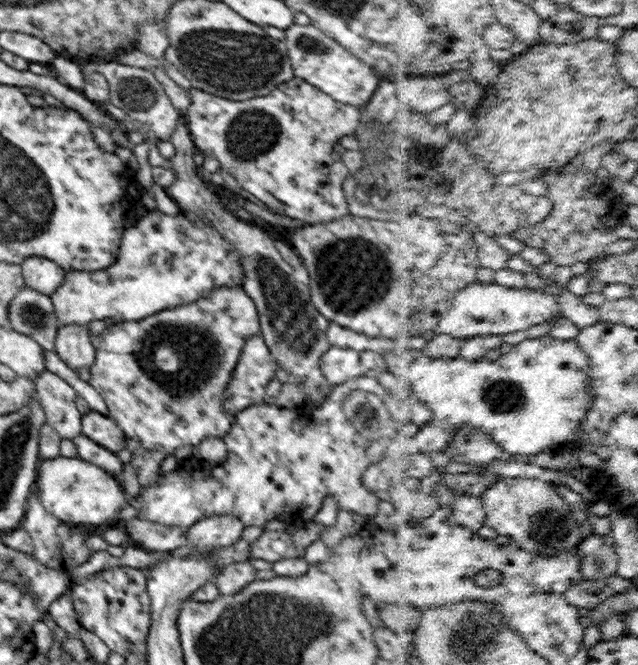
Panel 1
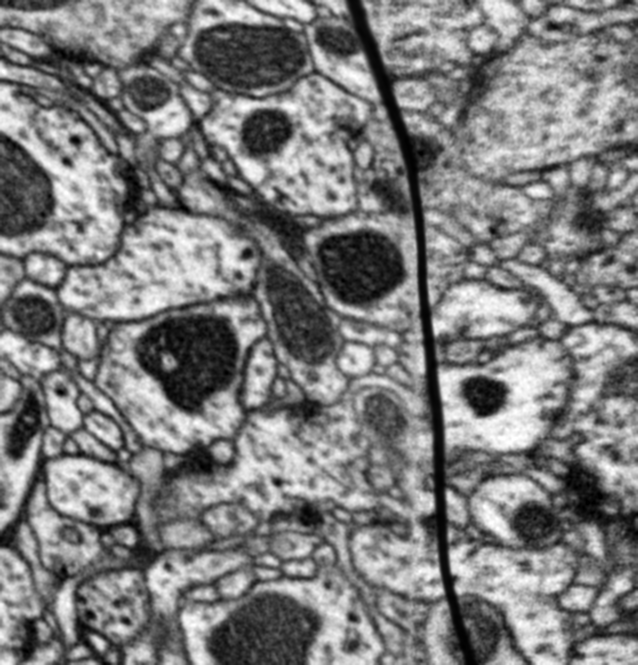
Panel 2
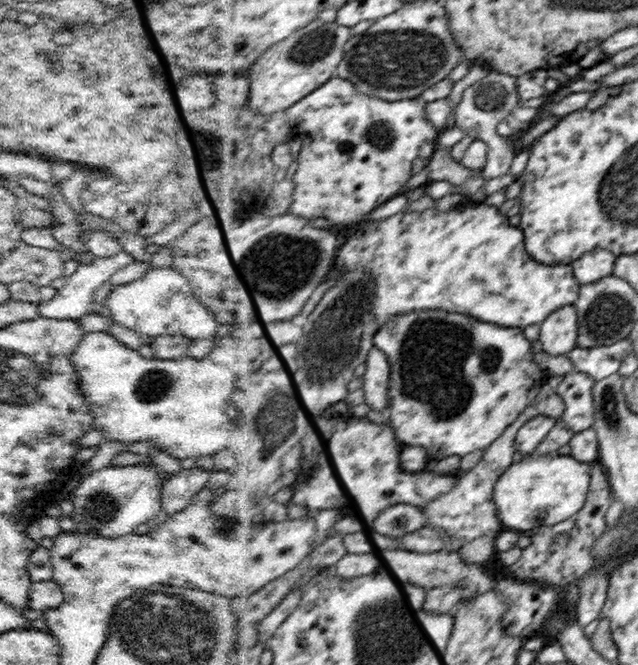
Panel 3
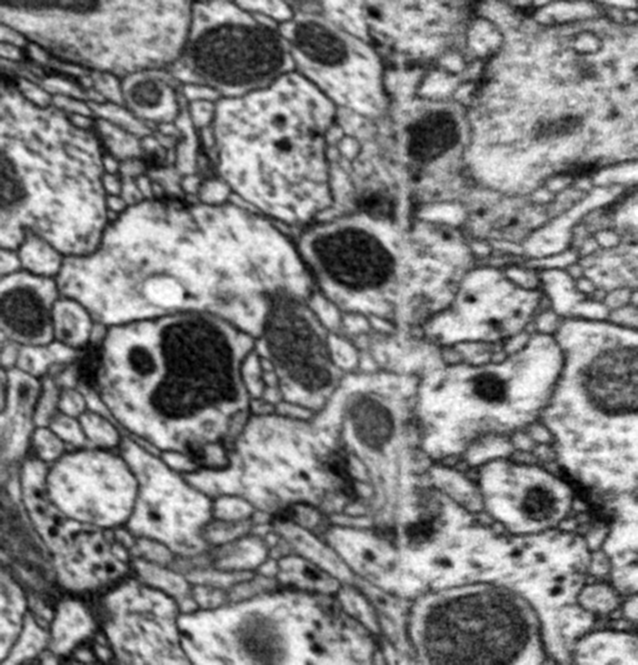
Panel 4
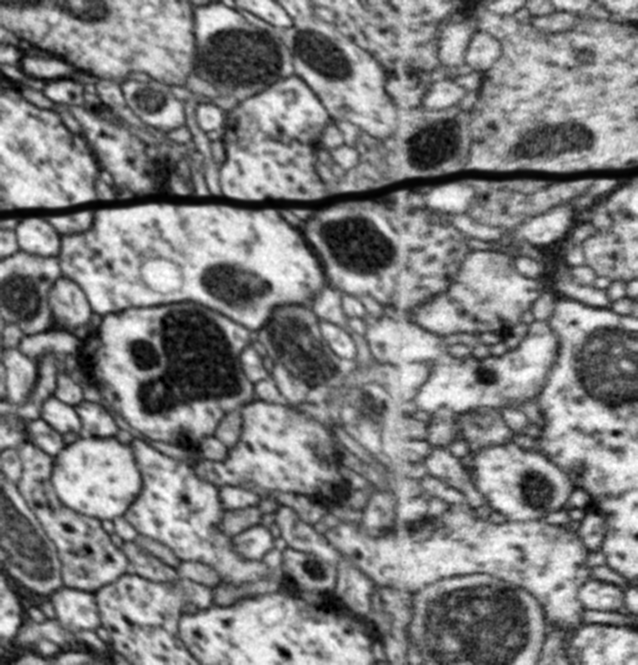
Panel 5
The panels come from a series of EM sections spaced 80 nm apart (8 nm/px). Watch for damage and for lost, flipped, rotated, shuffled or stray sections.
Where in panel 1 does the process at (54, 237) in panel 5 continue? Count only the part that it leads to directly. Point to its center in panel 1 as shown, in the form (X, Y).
(44, 276)

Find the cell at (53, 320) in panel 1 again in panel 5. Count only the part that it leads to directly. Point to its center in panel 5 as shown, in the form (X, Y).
(19, 287)

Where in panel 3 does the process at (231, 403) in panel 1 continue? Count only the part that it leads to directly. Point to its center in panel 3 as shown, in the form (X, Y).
(375, 382)

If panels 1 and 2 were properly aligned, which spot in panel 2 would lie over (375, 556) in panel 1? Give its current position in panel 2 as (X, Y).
(385, 554)

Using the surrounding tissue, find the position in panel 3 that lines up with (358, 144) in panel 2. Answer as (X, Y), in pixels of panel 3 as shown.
(287, 150)

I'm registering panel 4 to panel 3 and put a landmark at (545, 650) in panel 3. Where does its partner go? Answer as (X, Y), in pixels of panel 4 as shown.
(86, 647)

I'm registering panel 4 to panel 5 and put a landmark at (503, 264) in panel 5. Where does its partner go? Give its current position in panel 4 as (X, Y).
(503, 276)

